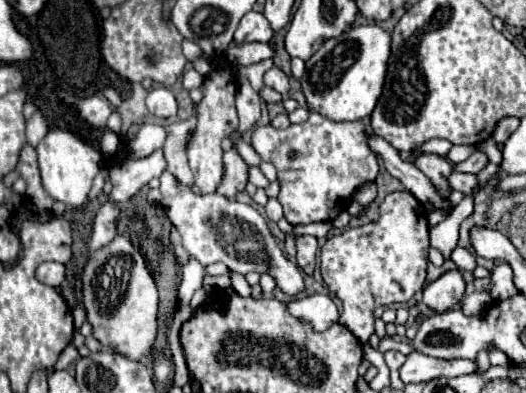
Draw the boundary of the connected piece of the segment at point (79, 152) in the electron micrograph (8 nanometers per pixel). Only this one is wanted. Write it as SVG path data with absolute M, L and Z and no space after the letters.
M53 129L37 145L37 157L39 157L43 187L55 201L61 201L69 207L81 207L87 203L93 179L99 173L99 163L101 163L101 153L97 149L83 143L69 131Z

